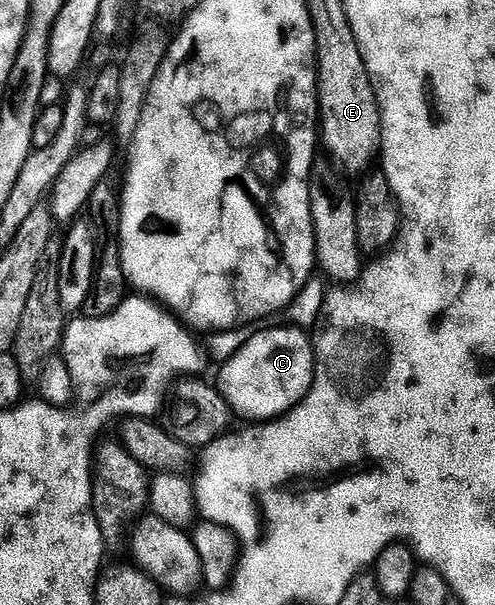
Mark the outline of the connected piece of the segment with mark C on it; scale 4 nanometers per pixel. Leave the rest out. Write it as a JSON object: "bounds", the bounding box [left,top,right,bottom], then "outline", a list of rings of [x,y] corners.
{"bounds":[219,326,315,421],"outline":[[[300,326],[269,327],[253,333],[233,356],[224,360],[219,390],[238,416],[272,421],[293,410],[309,395],[315,374],[312,338]]]}

